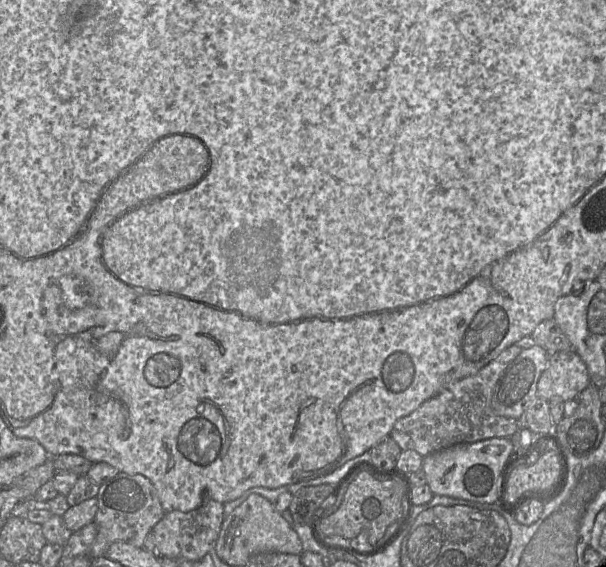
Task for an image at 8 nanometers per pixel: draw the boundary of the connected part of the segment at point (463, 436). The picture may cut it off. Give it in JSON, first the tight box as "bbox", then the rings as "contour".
{"bbox":[390,343,523,457],"contour":[[[515,343],[503,350],[476,374],[448,385],[412,413],[398,419],[390,437],[401,450],[414,450],[422,457],[461,443],[472,443],[494,437],[510,438],[520,428],[520,420],[497,415],[491,407],[491,399],[500,376],[522,349],[523,343]]]}

